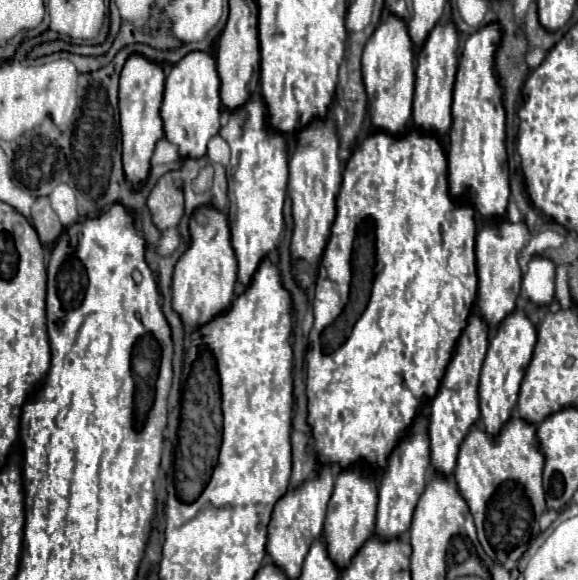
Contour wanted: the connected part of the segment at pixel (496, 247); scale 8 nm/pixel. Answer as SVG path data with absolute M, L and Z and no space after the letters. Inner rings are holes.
M508 220L482 224L476 236L476 270L478 270L478 298L476 308L480 318L488 324L490 330L496 328L496 322L504 318L504 314L512 314L516 310L516 300L520 296L522 272L518 266L518 254L528 244L530 232L524 222L510 224Z

